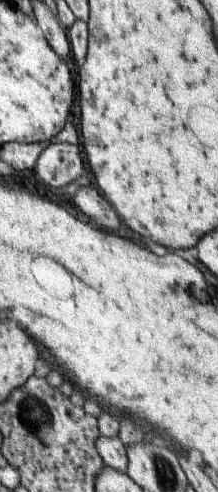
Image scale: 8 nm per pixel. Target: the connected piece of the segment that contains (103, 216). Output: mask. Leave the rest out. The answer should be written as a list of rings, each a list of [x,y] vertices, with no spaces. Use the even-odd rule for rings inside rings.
[[[92,184],[81,186],[74,194],[73,201],[85,219],[93,219],[93,223],[111,231],[120,227],[122,221],[117,212]]]

